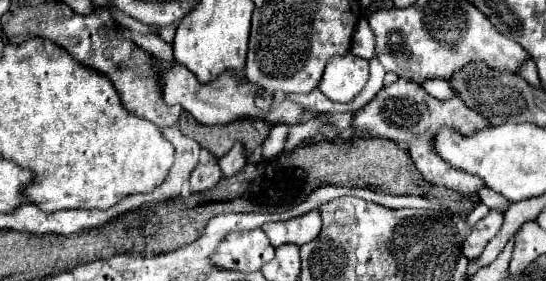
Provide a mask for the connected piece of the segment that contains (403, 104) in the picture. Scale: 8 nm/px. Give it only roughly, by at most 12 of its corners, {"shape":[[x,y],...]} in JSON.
{"shape":[[409,80],[385,86],[351,128],[405,142],[423,180],[465,196],[483,188],[435,152],[449,126],[491,128],[459,98],[441,102]]}

